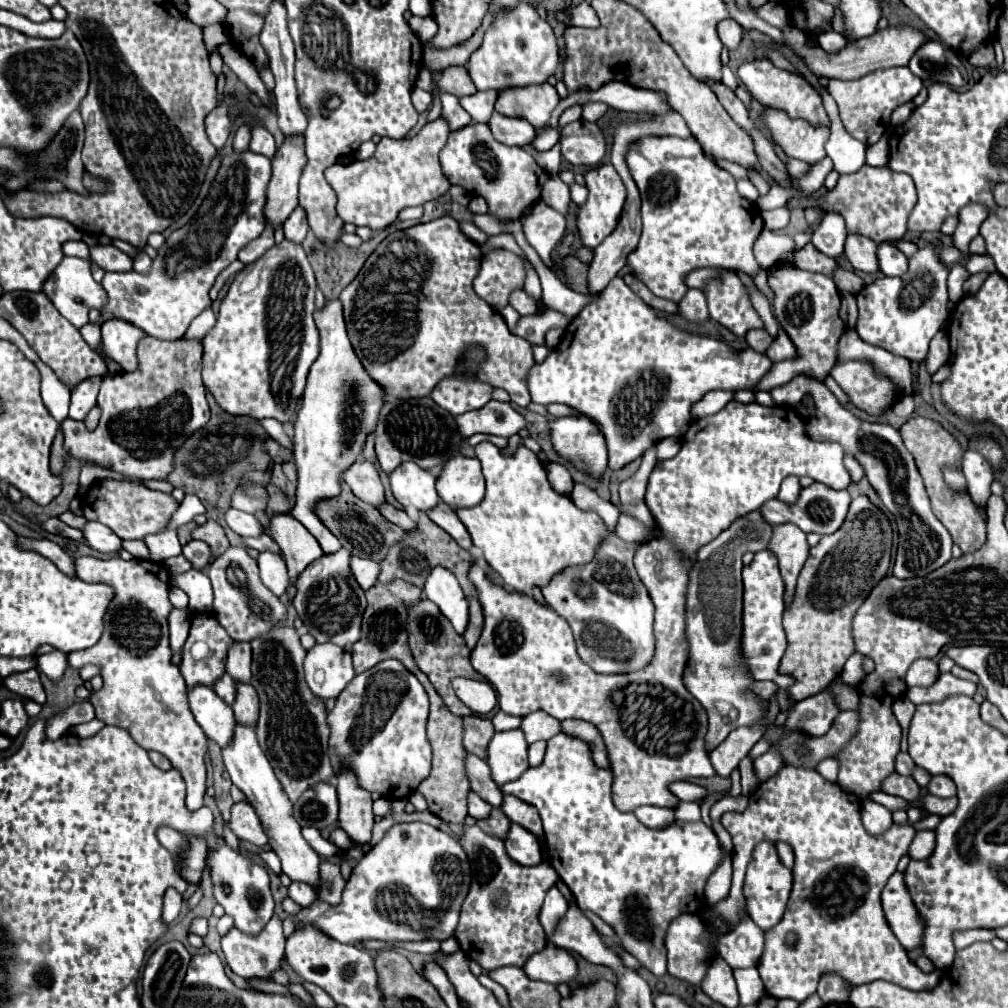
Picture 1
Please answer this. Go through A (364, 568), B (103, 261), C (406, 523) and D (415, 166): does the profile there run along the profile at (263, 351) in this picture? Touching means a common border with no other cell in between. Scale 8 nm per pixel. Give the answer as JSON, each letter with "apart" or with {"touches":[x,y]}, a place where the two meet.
{"A":"apart","B":"apart","C":"apart","D":"apart"}

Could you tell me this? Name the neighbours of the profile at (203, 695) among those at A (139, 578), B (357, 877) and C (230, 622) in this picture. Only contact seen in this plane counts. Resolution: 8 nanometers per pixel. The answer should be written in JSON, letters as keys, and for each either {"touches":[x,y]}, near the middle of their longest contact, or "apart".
{"A":{"touches":[194,717]},"B":"apart","C":"apart"}

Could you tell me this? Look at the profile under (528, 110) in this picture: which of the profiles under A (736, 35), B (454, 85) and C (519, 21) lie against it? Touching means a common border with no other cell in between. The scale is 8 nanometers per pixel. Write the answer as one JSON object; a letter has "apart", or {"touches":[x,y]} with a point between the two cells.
{"A":"apart","B":"apart","C":{"touches":[524,85]}}

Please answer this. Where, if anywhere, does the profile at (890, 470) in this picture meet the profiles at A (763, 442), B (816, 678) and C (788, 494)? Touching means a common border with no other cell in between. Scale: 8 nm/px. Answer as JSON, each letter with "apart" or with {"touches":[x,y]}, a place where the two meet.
{"A":{"touches":[823,438]},"B":{"touches":[886,512]},"C":"apart"}

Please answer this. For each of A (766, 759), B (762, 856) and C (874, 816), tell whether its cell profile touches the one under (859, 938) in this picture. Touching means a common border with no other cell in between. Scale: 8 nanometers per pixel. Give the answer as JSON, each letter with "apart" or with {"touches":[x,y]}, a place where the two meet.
{"A":{"touches":[771,776]},"B":{"touches":[747,868]},"C":{"touches":[865,829]}}

